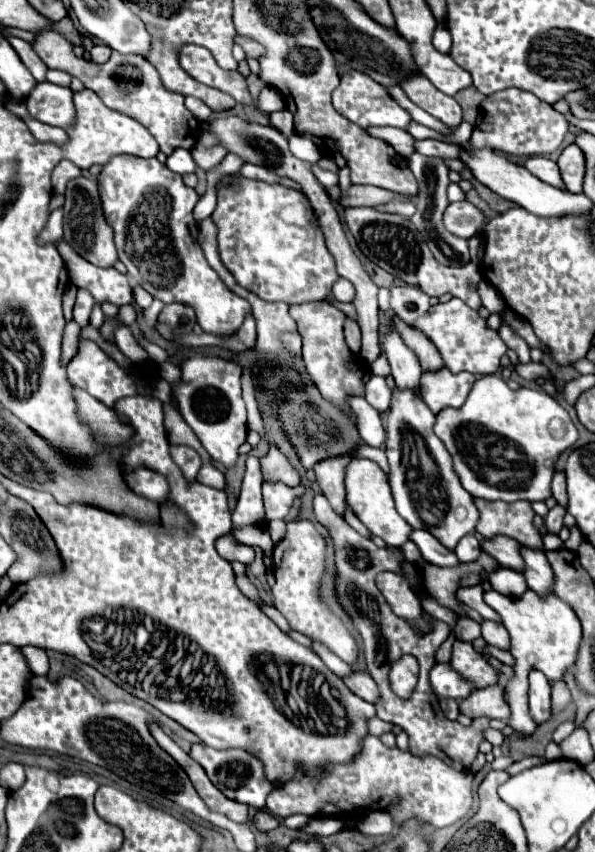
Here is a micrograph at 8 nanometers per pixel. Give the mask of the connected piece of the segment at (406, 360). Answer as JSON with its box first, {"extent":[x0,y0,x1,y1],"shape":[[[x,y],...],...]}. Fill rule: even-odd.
{"extent":[383,313,423,389],"shape":[[[385,313],[385,321],[389,323],[389,331],[383,337],[383,353],[391,365],[391,375],[399,389],[417,389],[419,377],[423,373],[417,355],[403,343],[399,331],[393,323],[393,313]]]}

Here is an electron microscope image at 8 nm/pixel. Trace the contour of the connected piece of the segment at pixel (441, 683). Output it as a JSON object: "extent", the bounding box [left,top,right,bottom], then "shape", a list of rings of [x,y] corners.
{"extent":[429,663,473,699],"shape":[[[437,663],[429,673],[429,683],[439,699],[465,699],[469,693],[473,693],[473,685],[461,679],[449,663]]]}

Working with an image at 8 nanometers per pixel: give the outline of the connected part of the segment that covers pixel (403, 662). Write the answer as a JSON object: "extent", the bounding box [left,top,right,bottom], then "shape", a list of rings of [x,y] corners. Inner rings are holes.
{"extent":[389,657,417,697],"shape":[[[401,657],[389,671],[389,685],[395,695],[409,697],[417,685],[417,661],[413,657]]]}

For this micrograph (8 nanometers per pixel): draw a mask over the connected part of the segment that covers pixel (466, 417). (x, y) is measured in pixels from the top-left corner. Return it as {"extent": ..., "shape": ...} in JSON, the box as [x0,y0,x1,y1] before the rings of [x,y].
{"extent":[435,375,577,501],"shape":[[[483,375],[475,381],[467,403],[457,411],[447,407],[437,415],[435,435],[443,441],[445,449],[453,457],[453,469],[461,485],[481,499],[501,499],[501,501],[545,501],[551,497],[551,479],[555,461],[559,455],[577,441],[577,429],[571,423],[567,411],[541,389],[509,389],[507,383],[497,375]]]}

